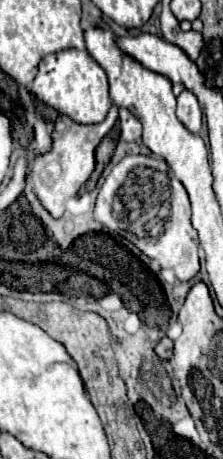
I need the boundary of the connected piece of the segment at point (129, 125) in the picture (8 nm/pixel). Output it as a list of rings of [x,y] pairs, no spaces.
[[[120,108],[120,138],[126,142],[140,138],[140,122],[126,108]]]

